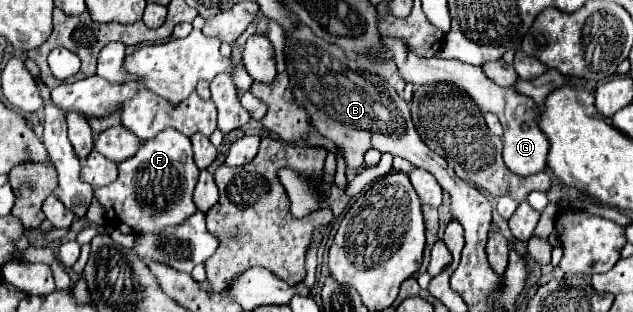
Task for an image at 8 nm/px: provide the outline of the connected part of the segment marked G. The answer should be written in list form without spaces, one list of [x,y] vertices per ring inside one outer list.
[[[383,37],[383,47],[385,47],[383,57],[395,59],[395,63],[399,67],[399,75],[405,81],[415,83],[415,85],[437,85],[437,83],[455,85],[455,87],[463,89],[479,107],[485,107],[485,111],[495,113],[503,125],[503,131],[505,131],[503,133],[503,161],[515,175],[535,175],[535,173],[547,169],[549,139],[547,139],[547,135],[543,135],[543,131],[539,127],[541,109],[535,105],[535,101],[531,101],[531,97],[523,97],[515,89],[505,89],[505,87],[495,85],[483,73],[481,67],[467,65],[457,59],[441,59],[441,57],[423,59],[411,51],[407,51],[403,41],[397,41],[391,37]]]

